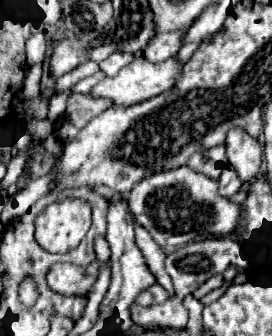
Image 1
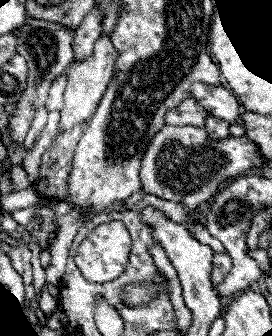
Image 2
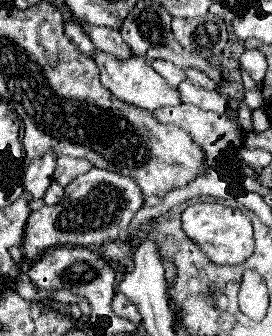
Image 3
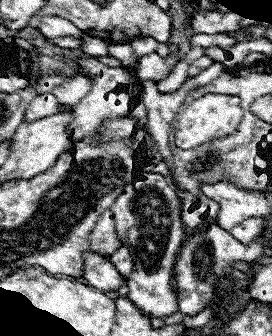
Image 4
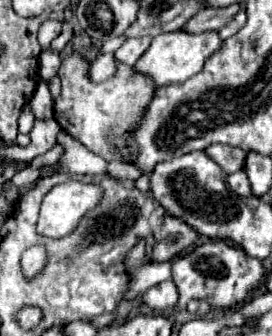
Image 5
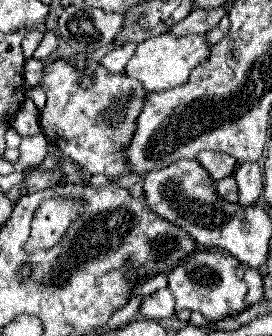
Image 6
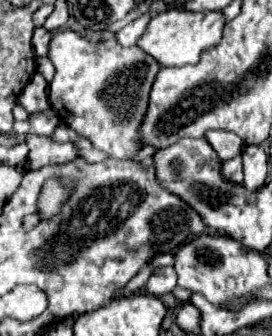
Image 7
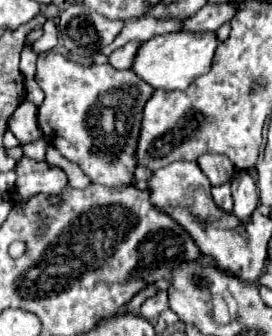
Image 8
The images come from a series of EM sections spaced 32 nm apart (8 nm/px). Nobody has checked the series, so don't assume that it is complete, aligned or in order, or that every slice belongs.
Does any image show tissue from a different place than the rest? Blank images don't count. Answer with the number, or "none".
none

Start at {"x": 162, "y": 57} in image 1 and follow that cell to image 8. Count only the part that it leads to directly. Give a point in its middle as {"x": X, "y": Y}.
{"x": 209, "y": 19}

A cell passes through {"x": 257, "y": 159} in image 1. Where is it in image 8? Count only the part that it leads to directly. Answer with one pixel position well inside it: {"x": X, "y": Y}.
{"x": 246, "y": 193}

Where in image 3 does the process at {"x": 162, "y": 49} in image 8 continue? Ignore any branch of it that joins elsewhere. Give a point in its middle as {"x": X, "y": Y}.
{"x": 134, "y": 82}

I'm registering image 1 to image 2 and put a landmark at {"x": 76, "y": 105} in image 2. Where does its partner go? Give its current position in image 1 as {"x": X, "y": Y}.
{"x": 124, "y": 84}

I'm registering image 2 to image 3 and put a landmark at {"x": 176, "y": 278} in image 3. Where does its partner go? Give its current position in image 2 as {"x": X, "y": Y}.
{"x": 160, "y": 269}

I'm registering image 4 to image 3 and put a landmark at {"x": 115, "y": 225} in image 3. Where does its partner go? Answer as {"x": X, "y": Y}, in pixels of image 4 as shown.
{"x": 172, "y": 201}

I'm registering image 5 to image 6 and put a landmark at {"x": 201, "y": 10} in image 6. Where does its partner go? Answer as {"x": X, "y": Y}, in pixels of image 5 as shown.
{"x": 219, "y": 4}

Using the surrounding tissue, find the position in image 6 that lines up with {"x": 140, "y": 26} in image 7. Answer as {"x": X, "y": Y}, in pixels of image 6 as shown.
{"x": 130, "y": 50}

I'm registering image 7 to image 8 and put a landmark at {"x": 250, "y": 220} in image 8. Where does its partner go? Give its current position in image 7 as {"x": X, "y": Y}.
{"x": 260, "y": 196}

